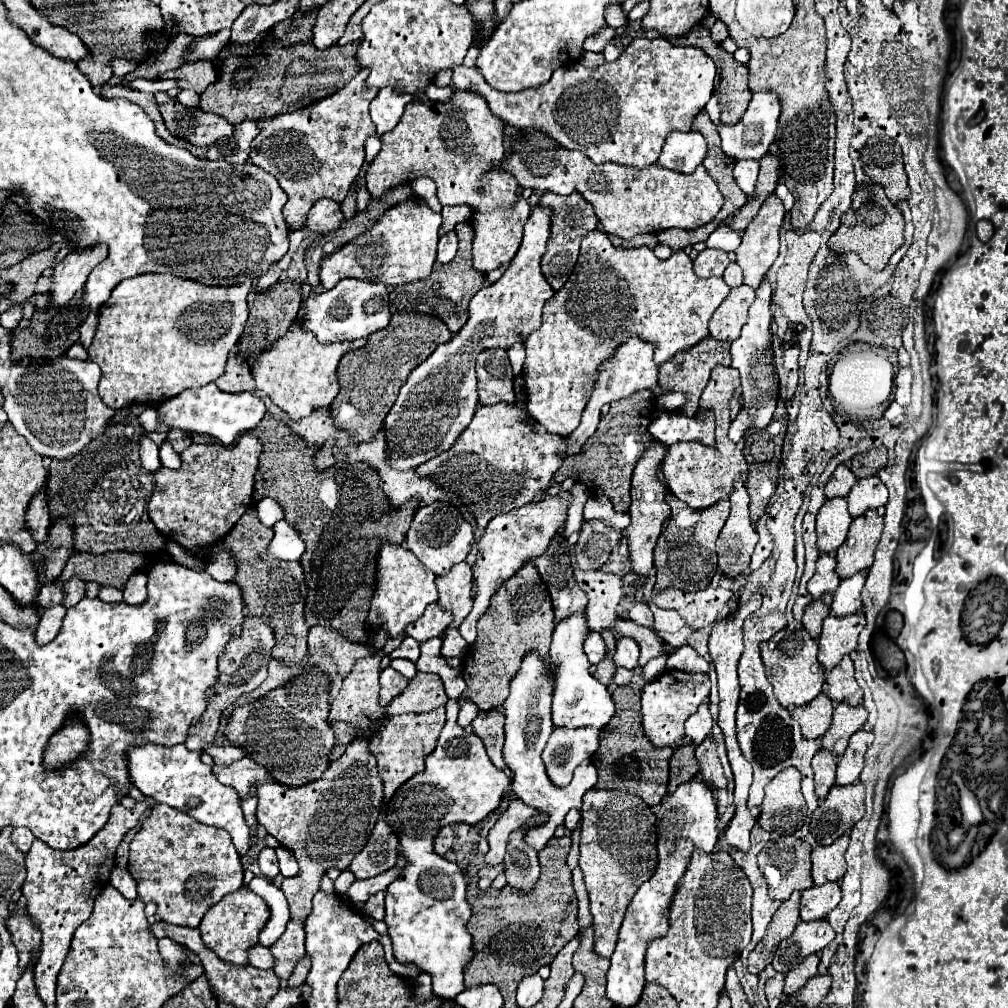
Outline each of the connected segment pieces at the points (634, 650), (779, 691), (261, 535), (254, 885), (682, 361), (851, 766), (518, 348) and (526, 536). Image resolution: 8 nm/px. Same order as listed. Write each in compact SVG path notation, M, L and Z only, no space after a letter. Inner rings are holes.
M619 638L613 660L617 666L625 666L625 668L633 670L637 666L637 660L639 660L639 644L635 640L629 640L629 638Z
M783 628L771 640L761 642L759 648L761 648L761 658L767 670L767 678L773 684L775 696L781 706L793 710L795 706L807 704L821 694L825 684L825 668L821 668L821 664L817 662L819 644L805 632L805 628L801 630Z
M251 508L227 534L223 546L229 552L233 552L233 558L237 560L237 584L243 590L247 612L259 616L265 624L269 624L275 630L277 644L273 648L273 658L283 662L299 662L307 654L309 626L305 624L305 596L309 588L305 584L305 574L299 560L265 562L261 558L263 552L267 552L269 540L273 540L273 528L263 526L257 518L257 510Z
M256 877L247 884L247 887L261 896L271 908L271 918L269 918L267 926L261 930L261 938L259 938L259 942L263 946L271 946L281 938L281 934L285 932L285 926L291 918L287 898L280 888L266 878Z
M707 336L705 340L701 340L701 344L695 344L693 348L687 348L685 352L677 352L677 356L673 356L673 360L667 360L665 364L661 364L659 366L659 384L667 392L683 392L685 394L687 400L679 412L691 418L699 410L699 398L701 398L701 392L709 380L711 370L721 362L731 362L729 342L715 340L713 336Z
M859 730L851 736L851 742L837 764L837 784L845 786L845 784L853 784L859 780L869 742L873 742L873 732Z
M513 344L511 348L507 350L509 354L509 360L511 360L511 366L513 366L513 374L517 376L521 372L525 362L525 346L524 344Z
M561 492L557 496L547 494L545 500L531 502L531 504L525 504L523 508L515 508L511 512L499 514L487 524L485 534L479 540L479 552L481 554L479 554L479 560L475 562L475 566L473 566L473 578L475 578L475 586L477 586L477 596L473 600L473 610L469 612L469 616L459 626L461 636L469 644L471 644L473 638L477 638L477 630L475 630L477 620L487 610L489 600L495 594L495 590L507 578L511 578L527 560L531 560L533 556L541 556L547 550L551 538L557 534L559 526L565 524L567 502L569 502L569 492Z

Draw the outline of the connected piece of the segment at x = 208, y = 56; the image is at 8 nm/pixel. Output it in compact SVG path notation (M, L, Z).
M221 30L211 36L201 36L191 46L187 58L189 60L213 60L225 44L227 44L227 30Z

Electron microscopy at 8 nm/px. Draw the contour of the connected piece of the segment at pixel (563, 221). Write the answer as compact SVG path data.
M543 192L539 196L539 202L541 206L547 206L553 210L553 230L551 230L551 238L547 242L547 252L541 260L541 270L547 278L547 282L551 284L551 288L557 292L563 288L563 284L567 282L567 278L571 276L573 272L573 266L577 262L577 256L579 256L579 244L583 240L583 236L591 230L595 230L599 226L599 220L593 212L593 206L589 206L585 202L585 198L577 192L573 192L571 196L559 196L559 194L553 194L553 192Z

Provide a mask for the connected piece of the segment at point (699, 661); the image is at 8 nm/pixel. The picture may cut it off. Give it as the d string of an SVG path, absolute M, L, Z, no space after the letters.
M691 646L677 648L675 654L671 654L671 666L683 672L709 672L709 662L701 658Z

